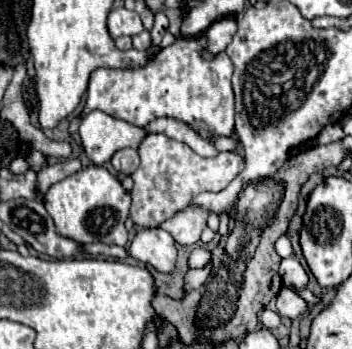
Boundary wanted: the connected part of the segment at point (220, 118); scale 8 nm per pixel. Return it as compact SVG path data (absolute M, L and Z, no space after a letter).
M205 34L195 38L177 38L171 46L159 50L145 66L127 70L95 70L89 78L87 100L79 114L87 116L91 110L101 110L139 128L145 128L145 124L157 118L173 118L189 124L201 138L229 138L233 134L235 118L235 100L231 90L233 62L225 52L207 60L203 58L205 48Z

